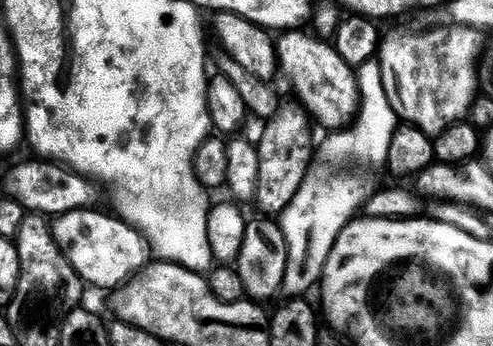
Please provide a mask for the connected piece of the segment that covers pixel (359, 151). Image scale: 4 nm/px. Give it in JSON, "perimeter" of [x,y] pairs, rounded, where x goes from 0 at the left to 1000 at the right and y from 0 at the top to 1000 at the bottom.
{"perimeter":[[[765,176],[728,188],[724,225],[732,295],[716,364],[694,384],[665,387],[655,428],[649,422],[643,436],[645,468],[655,468],[659,480],[673,483],[680,494],[698,491],[696,506],[704,517],[680,517],[671,540],[663,540],[661,488],[647,477],[633,480],[602,569],[594,569],[594,581],[574,607],[570,624],[570,653],[586,720],[586,754],[570,838],[582,858],[623,858],[637,829],[641,838],[649,827],[655,780],[684,685],[702,662],[704,647],[738,607],[744,578],[757,561],[751,512],[720,506],[712,483],[783,486],[789,408],[797,408],[797,384],[813,355],[789,292],[789,269],[781,269],[773,188]]]}

